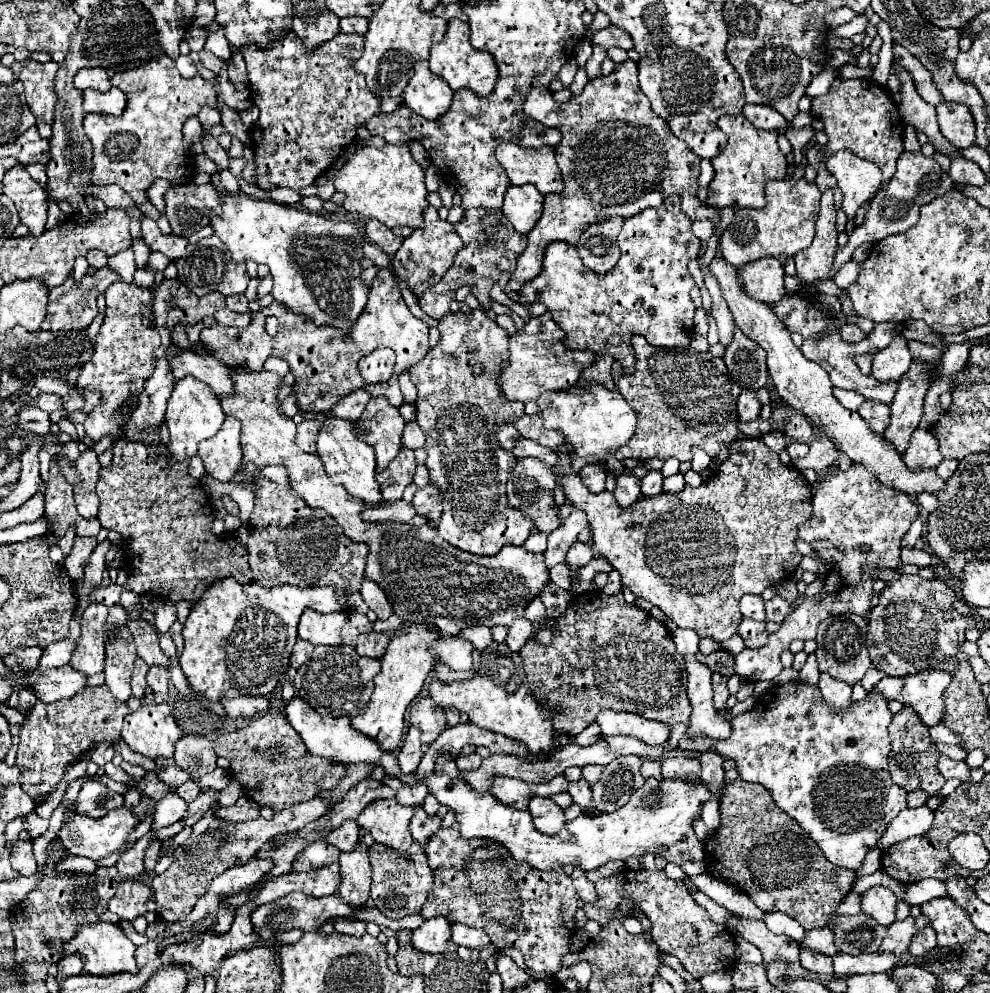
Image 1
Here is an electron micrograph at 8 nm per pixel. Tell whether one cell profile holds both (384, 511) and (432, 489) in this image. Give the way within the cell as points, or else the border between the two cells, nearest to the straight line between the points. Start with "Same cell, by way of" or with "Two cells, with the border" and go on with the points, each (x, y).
Two cells, with the border (411, 502), (414, 505), (416, 512), (419, 512), (420, 514), (426, 516), (426, 518), (428, 518), (429, 520), (429, 523)

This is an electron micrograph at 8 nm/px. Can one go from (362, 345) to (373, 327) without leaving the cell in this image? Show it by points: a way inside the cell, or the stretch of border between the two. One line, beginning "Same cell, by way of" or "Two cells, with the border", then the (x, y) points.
Same cell, by way of (363, 335)

